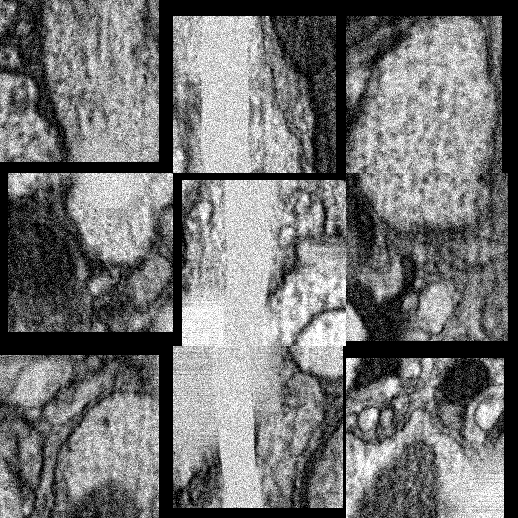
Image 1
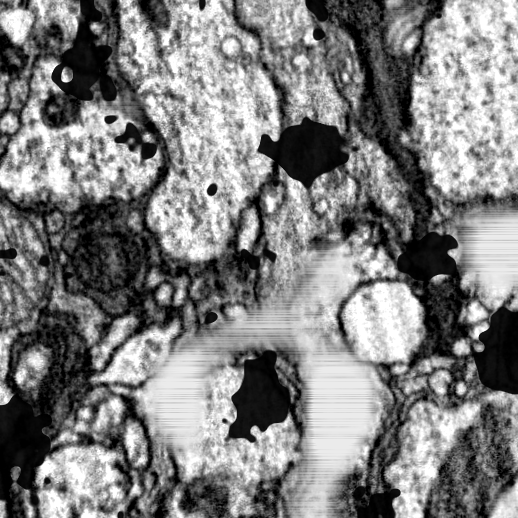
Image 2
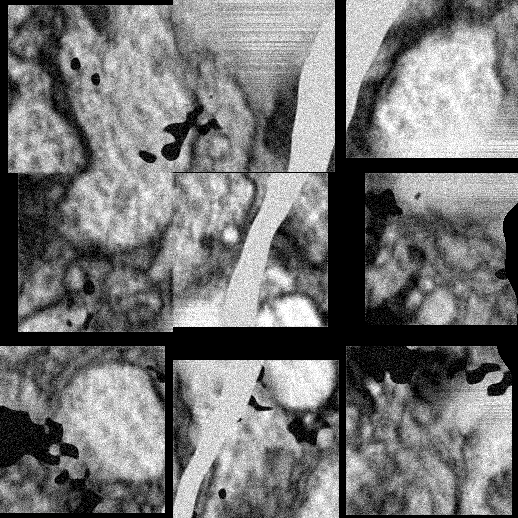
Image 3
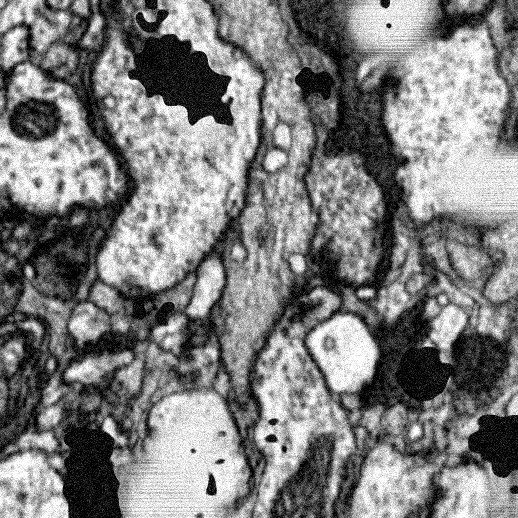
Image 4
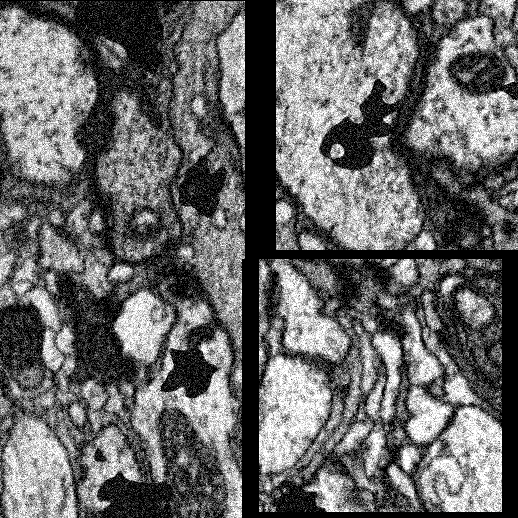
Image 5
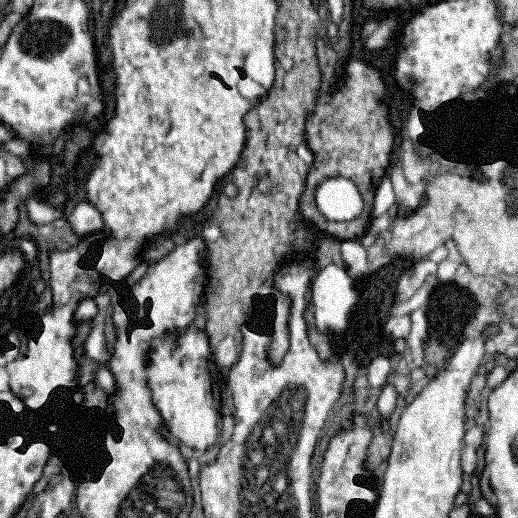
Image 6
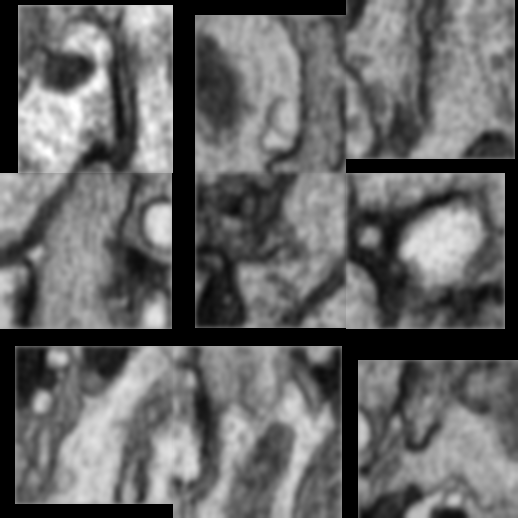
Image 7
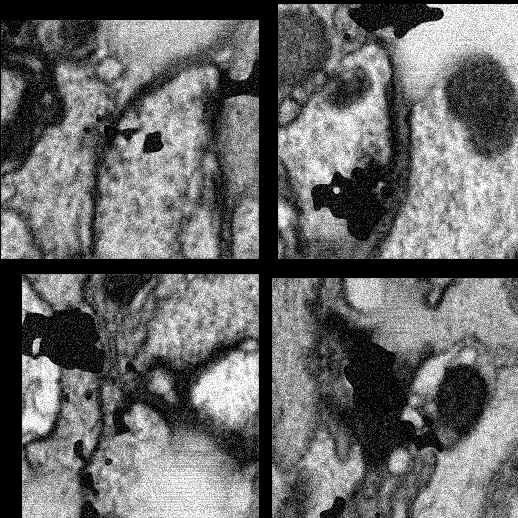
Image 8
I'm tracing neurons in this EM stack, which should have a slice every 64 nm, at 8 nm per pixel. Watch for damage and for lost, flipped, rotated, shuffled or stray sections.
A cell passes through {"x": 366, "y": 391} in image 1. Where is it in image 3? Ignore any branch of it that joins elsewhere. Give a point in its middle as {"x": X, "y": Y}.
{"x": 375, "y": 387}

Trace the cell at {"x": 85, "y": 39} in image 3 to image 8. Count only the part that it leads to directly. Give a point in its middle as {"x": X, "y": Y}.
{"x": 475, "y": 198}

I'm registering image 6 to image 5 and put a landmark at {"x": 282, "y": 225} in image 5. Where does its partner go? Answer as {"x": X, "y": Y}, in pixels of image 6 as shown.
{"x": 228, "y": 202}

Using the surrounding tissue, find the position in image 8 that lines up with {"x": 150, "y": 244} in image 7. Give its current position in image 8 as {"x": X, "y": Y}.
{"x": 350, "y": 304}

